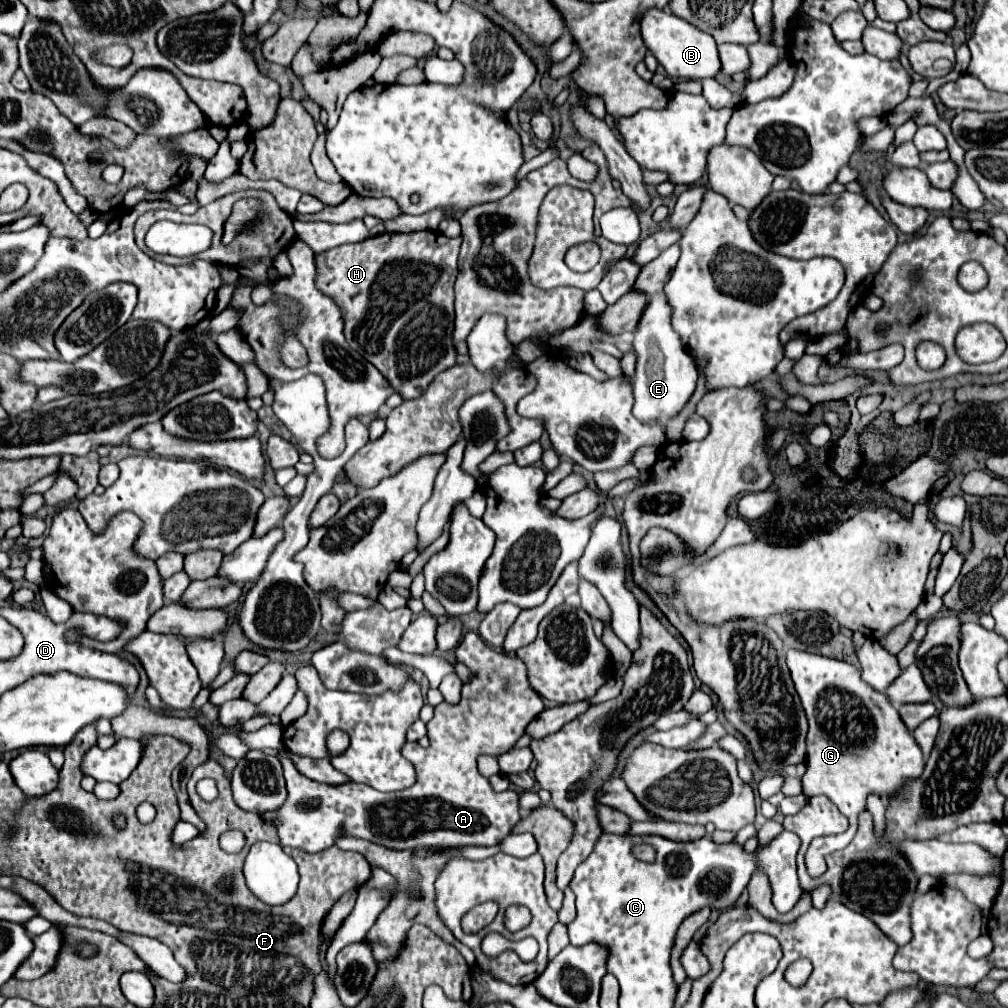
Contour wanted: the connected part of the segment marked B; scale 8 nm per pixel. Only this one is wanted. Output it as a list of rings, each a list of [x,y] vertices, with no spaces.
[[[648,9],[640,21],[642,25],[642,37],[644,45],[652,51],[652,55],[658,59],[658,63],[666,69],[666,73],[674,79],[716,79],[716,75],[722,71],[718,47],[712,35],[696,29],[694,25],[678,19],[672,13],[664,13],[662,9]]]

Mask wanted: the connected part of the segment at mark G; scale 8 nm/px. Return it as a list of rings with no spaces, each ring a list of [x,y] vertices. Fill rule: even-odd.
[[[790,649],[786,653],[786,663],[792,675],[792,681],[796,685],[796,691],[800,695],[802,707],[808,717],[808,751],[806,751],[806,773],[802,777],[802,789],[806,797],[814,795],[826,795],[850,821],[850,827],[840,833],[840,835],[828,835],[828,837],[818,837],[810,843],[808,853],[806,853],[806,867],[812,877],[818,877],[826,871],[826,855],[836,853],[840,849],[846,849],[852,837],[856,835],[858,829],[858,813],[866,809],[866,797],[870,793],[876,793],[880,797],[892,795],[906,777],[920,777],[924,769],[924,755],[916,739],[912,737],[910,729],[904,725],[904,721],[898,715],[898,709],[890,705],[886,695],[870,687],[868,683],[862,681],[860,669],[854,667],[852,663],[842,663],[842,661],[832,661],[830,657],[820,657],[816,653],[804,653]]]

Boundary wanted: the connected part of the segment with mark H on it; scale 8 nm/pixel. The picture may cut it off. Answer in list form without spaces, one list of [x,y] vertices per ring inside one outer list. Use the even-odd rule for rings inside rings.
[[[414,231],[414,233],[382,233],[382,235],[374,235],[374,237],[368,237],[360,243],[348,243],[348,245],[340,245],[340,247],[334,247],[334,249],[328,249],[324,253],[318,253],[316,255],[316,267],[318,267],[318,275],[316,275],[316,287],[326,293],[328,297],[332,297],[336,301],[336,305],[340,307],[342,311],[342,317],[344,317],[344,335],[346,335],[346,341],[350,343],[352,349],[356,349],[362,357],[366,357],[370,363],[374,363],[376,369],[380,369],[380,373],[388,379],[388,383],[404,397],[404,399],[416,399],[420,397],[426,387],[430,385],[430,381],[450,369],[452,365],[456,365],[456,347],[454,347],[454,341],[452,341],[452,327],[454,327],[454,291],[452,291],[452,285],[456,281],[456,275],[458,275],[458,269],[456,269],[456,261],[458,261],[460,246],[462,243],[462,237],[450,239],[444,237],[440,231]],[[438,285],[438,295],[432,295],[432,289]]]

